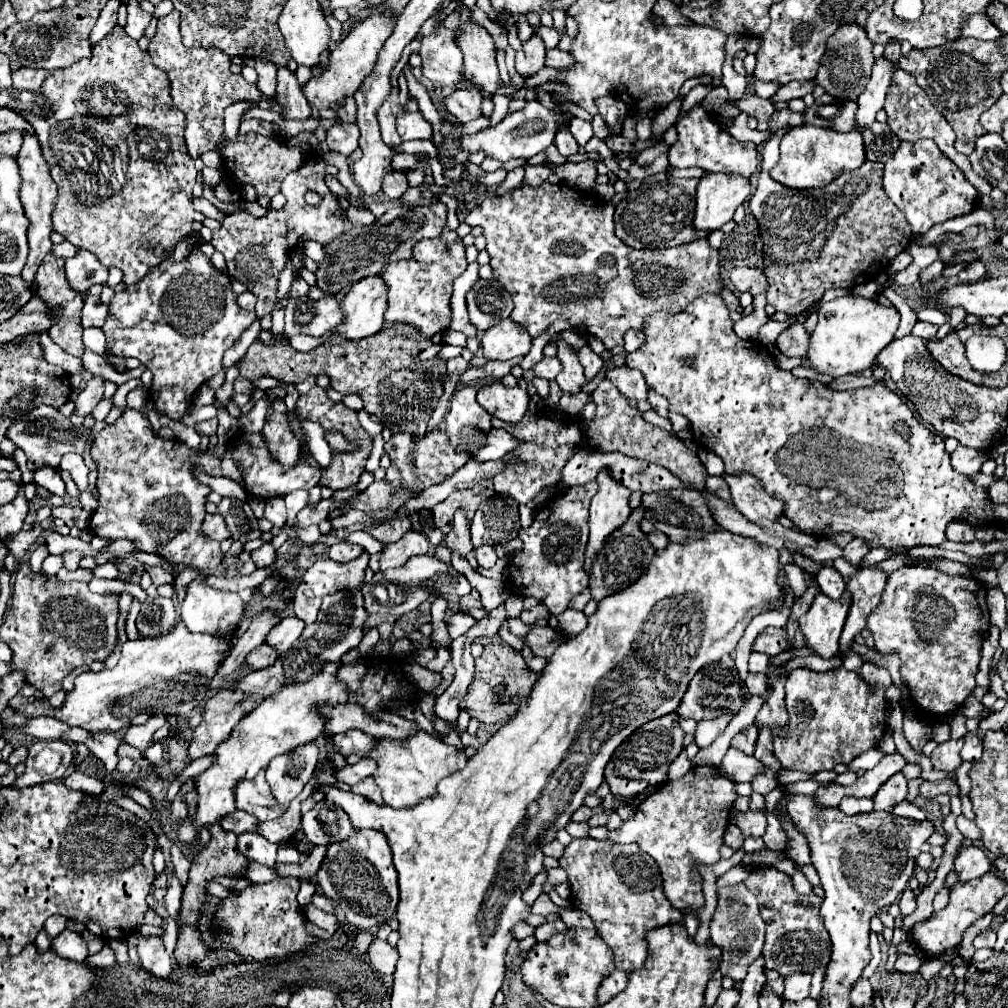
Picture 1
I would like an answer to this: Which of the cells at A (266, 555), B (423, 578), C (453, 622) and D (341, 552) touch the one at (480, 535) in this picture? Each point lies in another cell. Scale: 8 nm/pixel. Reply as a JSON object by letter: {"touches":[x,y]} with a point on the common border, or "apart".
{"A":"apart","B":"apart","C":"apart","D":"apart"}

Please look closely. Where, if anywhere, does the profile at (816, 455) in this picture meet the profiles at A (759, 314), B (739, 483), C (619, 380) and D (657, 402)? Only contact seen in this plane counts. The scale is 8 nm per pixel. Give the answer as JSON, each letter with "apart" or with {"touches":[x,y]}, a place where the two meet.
{"A":{"touches":[740,337]},"B":{"touches":[761,485]},"C":{"touches":[640,372]},"D":{"touches":[663,395]}}

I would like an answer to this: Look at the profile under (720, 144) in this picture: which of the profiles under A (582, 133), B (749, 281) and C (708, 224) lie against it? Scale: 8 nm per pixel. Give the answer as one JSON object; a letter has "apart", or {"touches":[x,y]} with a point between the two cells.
{"A":"apart","B":"apart","C":{"touches":[727,172]}}

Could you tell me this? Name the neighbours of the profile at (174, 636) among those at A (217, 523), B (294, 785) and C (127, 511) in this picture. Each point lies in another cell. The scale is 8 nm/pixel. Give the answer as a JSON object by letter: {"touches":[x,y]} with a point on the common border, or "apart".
{"A":"apart","B":"apart","C":"apart"}

